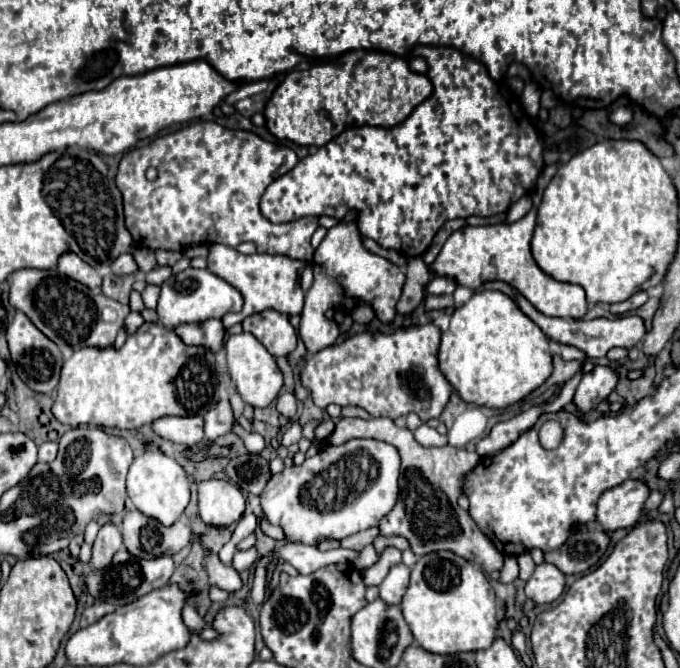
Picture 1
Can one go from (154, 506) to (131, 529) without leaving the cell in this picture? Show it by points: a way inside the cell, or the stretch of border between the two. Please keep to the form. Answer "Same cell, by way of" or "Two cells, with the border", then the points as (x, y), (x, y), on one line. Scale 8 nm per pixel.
Two cells, with the border (132, 508), (138, 509), (138, 511), (141, 511), (148, 517), (152, 517), (152, 519), (157, 519), (165, 526), (172, 526), (176, 521), (182, 519)

